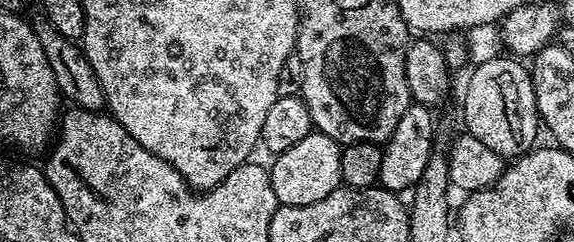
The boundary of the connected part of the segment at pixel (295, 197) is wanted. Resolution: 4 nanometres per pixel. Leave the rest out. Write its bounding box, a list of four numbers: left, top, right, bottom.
[270,130,342,207]

